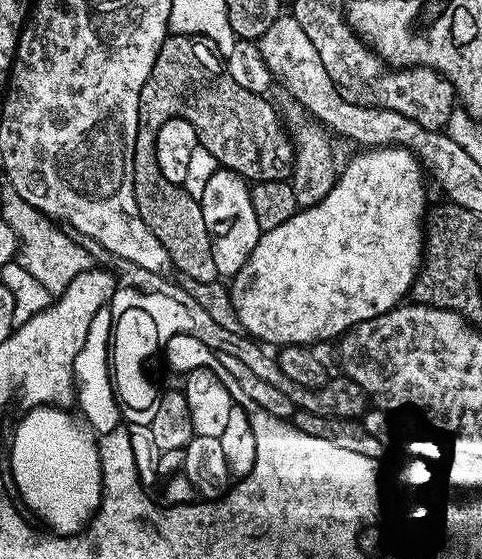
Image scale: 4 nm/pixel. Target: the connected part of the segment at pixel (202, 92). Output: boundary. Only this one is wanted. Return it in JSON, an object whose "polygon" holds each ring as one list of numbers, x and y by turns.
{"polygon":[[169,34,159,49,150,77,143,84,138,103,138,134,135,135,137,162,151,162,156,135,164,122,184,118,194,127,197,144,216,157,219,166,239,174,249,182,288,181,292,176,292,143,282,124,275,104,267,97,239,86,226,67,225,58,204,37]]}

